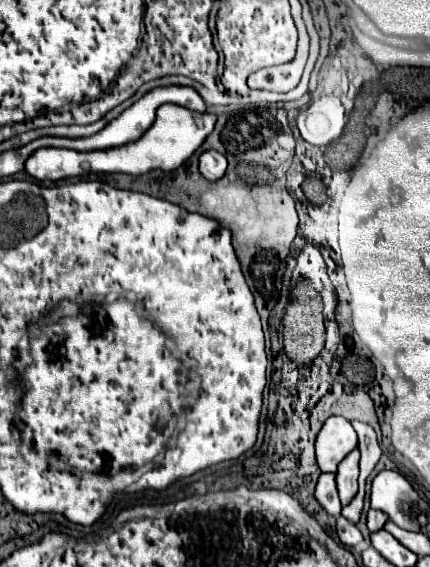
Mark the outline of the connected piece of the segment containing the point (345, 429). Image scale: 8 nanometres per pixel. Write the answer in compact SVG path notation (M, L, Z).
M344 417L326 419L316 439L316 459L322 473L334 473L338 463L358 447L356 431Z

